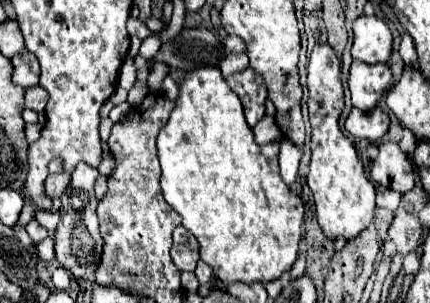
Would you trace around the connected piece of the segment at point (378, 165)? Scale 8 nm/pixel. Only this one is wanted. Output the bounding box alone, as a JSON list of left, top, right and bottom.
[370,142,414,194]

